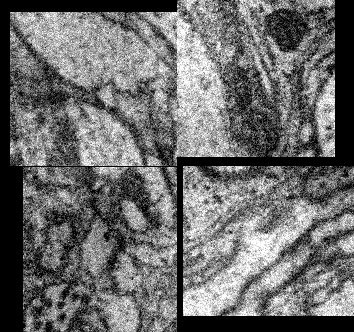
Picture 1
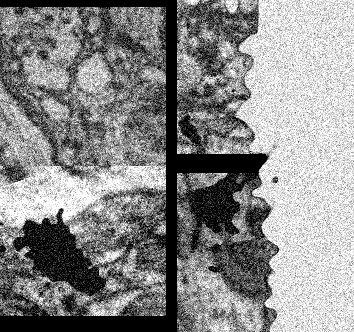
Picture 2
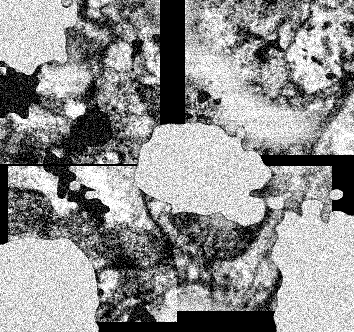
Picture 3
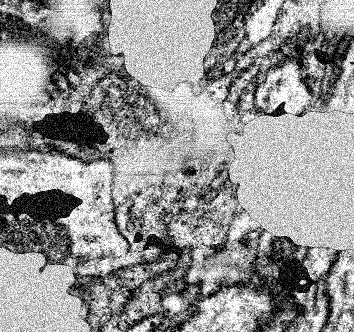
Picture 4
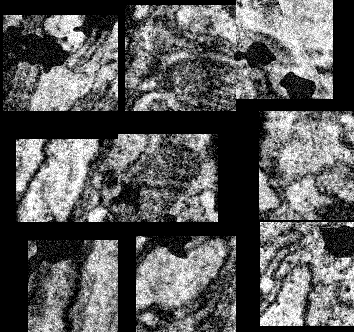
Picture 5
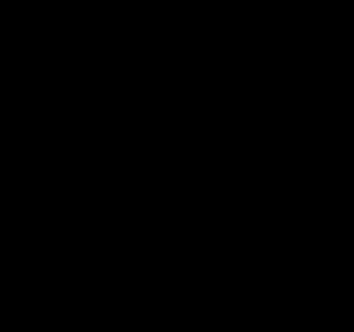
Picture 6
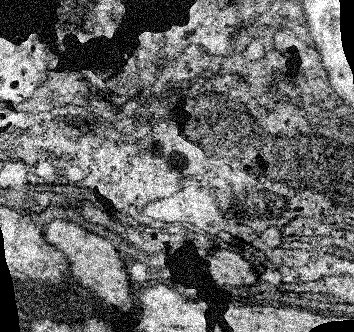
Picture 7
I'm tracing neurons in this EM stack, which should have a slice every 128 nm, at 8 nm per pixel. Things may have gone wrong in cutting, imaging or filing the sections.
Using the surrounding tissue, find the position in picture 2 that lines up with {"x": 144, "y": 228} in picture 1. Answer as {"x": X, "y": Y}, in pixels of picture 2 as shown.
{"x": 133, "y": 103}

